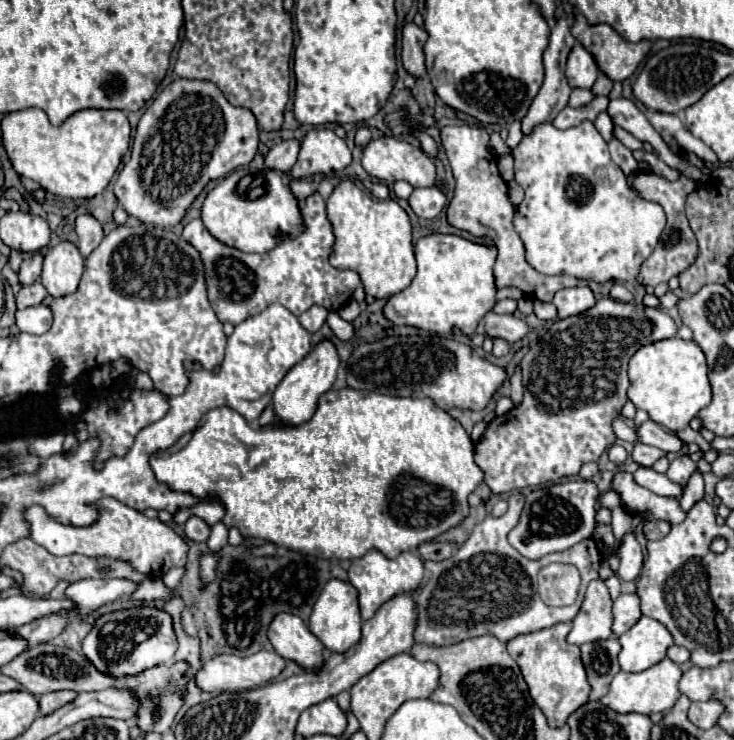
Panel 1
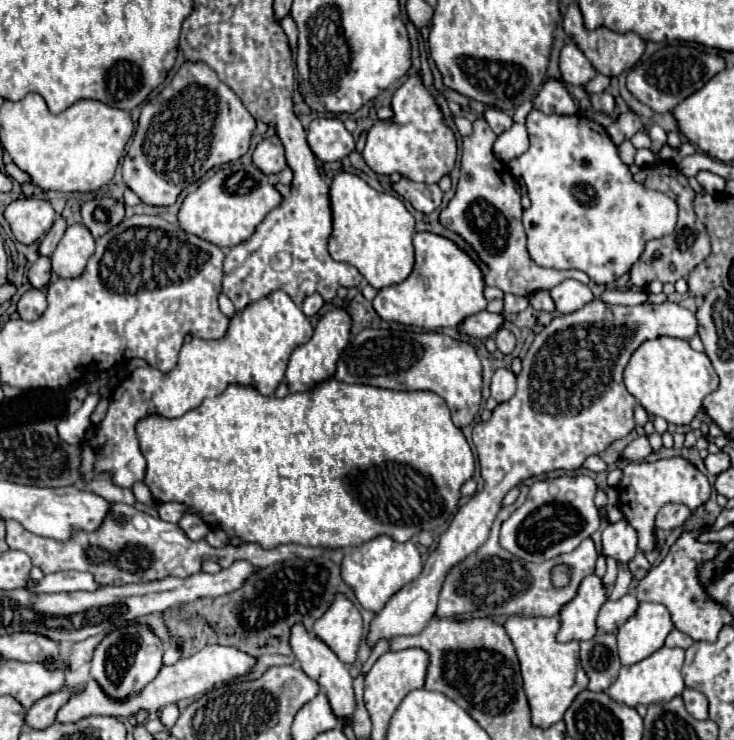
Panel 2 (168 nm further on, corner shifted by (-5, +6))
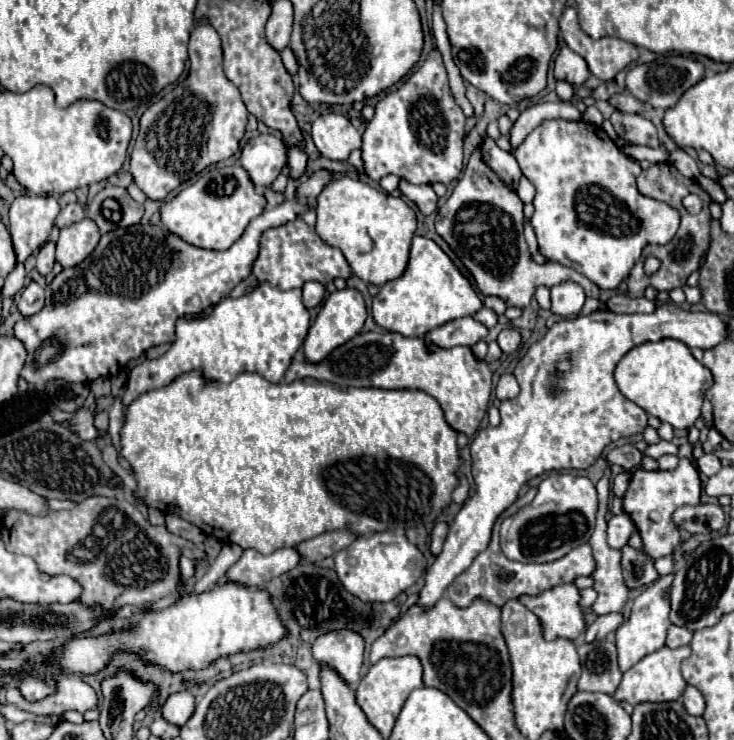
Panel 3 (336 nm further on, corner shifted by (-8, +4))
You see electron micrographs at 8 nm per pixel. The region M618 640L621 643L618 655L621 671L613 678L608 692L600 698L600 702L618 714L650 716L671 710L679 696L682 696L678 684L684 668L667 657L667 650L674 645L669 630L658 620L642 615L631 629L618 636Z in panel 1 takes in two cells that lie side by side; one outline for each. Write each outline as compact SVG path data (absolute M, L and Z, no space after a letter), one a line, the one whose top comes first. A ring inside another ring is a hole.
M642 615L639 621L618 636L621 643L618 660L621 671L643 672L667 657L667 650L674 645L673 636L658 620Z
M669 657L643 672L619 671L611 681L608 692L600 698L600 702L618 714L638 713L650 716L658 712L666 713L677 703L679 696L682 696L678 684L683 673L683 666L675 664Z

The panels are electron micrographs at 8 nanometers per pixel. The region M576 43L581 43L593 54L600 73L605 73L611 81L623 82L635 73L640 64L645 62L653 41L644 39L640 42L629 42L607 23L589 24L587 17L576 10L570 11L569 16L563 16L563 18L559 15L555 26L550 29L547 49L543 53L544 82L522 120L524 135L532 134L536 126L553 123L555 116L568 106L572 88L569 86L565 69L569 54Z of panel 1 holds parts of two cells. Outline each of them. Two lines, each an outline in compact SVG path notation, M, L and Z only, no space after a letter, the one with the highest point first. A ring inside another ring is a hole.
M573 10L574 24L571 28L571 33L581 43L586 50L589 50L597 66L599 66L600 73L605 73L611 81L623 82L635 73L637 67L645 62L645 59L651 50L652 40L640 40L640 42L629 42L624 37L614 30L613 27L607 23L589 24L587 17L582 12Z
M573 11L569 12L569 16L563 16L563 18L562 15L559 15L557 22L555 22L555 26L550 29L547 49L543 53L545 78L541 85L541 89L539 89L539 93L537 93L529 111L527 111L527 115L525 115L522 120L522 132L524 132L524 135L532 134L533 129L536 126L553 123L555 116L557 116L565 106L568 106L567 102L569 102L572 88L569 86L565 69L569 54L571 53L573 46L578 43L578 40L576 40L575 36L571 33L574 20L575 17Z

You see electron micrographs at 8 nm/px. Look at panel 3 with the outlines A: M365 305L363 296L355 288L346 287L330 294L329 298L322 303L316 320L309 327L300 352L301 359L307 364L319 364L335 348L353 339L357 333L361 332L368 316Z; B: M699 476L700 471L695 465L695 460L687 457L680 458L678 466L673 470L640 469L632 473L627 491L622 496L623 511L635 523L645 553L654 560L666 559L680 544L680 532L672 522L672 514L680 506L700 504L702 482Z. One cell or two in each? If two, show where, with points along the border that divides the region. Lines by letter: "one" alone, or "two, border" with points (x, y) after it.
A: one
B: one

